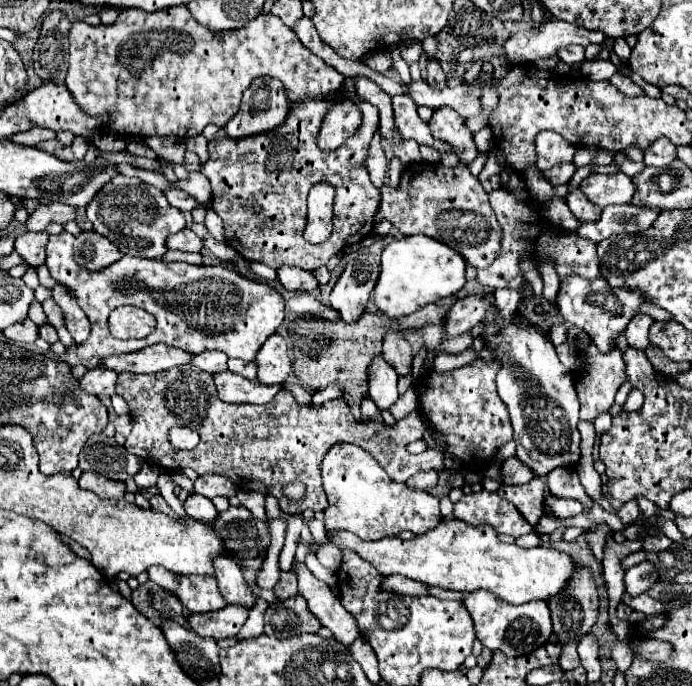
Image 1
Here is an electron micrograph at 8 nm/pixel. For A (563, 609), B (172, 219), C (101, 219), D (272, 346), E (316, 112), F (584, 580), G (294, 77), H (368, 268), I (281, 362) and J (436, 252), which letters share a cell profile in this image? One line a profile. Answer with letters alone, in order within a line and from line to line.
A F
B C
D I
E
G
H
J

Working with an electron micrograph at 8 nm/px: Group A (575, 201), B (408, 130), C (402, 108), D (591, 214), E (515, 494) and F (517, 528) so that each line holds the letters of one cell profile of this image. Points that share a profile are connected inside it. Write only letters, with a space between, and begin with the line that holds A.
A D
B C
E
F

